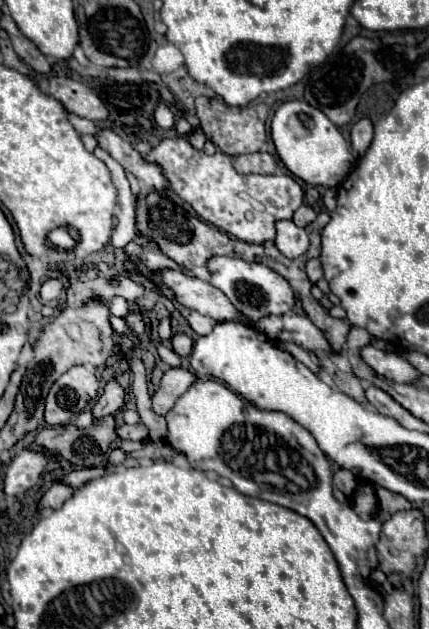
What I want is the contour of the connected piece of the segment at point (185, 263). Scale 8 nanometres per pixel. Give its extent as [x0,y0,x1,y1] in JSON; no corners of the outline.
[135,190,349,354]

